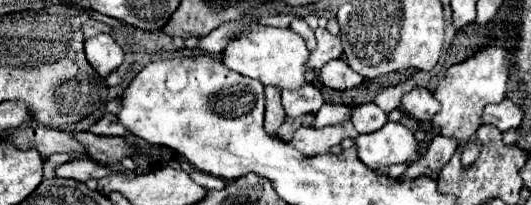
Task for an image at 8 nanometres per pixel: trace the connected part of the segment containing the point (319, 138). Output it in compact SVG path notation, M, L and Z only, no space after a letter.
M347 120L343 124L333 124L325 128L299 128L291 140L291 146L295 146L305 156L315 154L327 154L331 146L341 144L345 138L355 138L357 132L353 124Z

